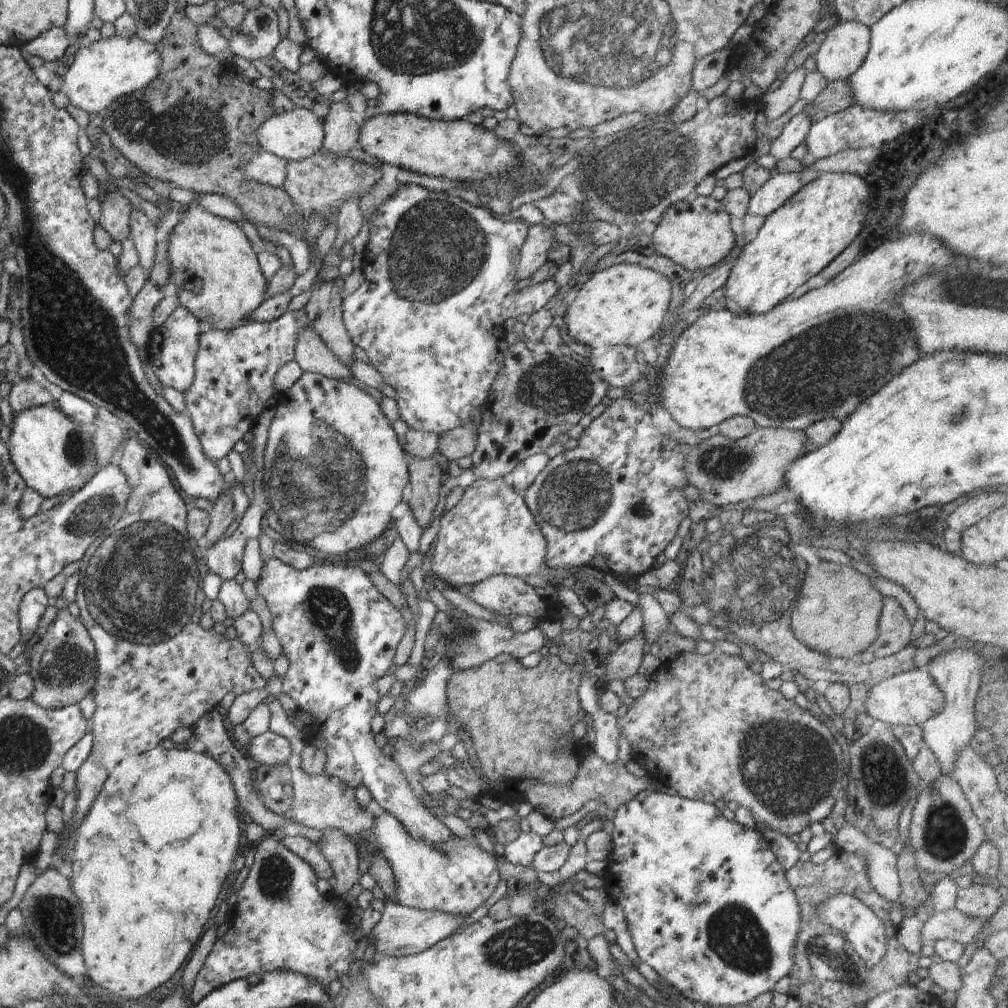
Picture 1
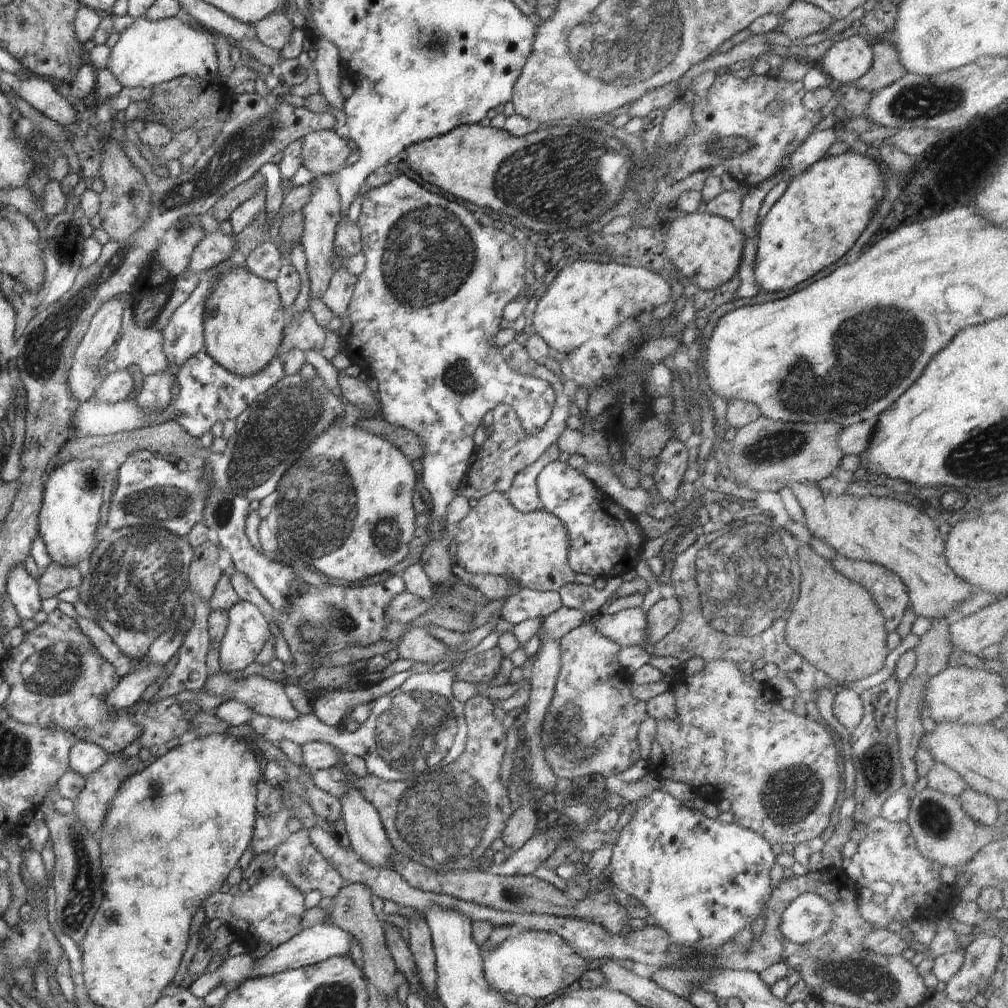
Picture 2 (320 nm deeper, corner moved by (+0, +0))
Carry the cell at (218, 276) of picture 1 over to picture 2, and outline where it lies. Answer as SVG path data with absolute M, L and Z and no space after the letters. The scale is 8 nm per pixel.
M245 265L233 267L221 275L204 305L204 350L236 376L255 375L279 356L287 318L275 281L258 278Z

